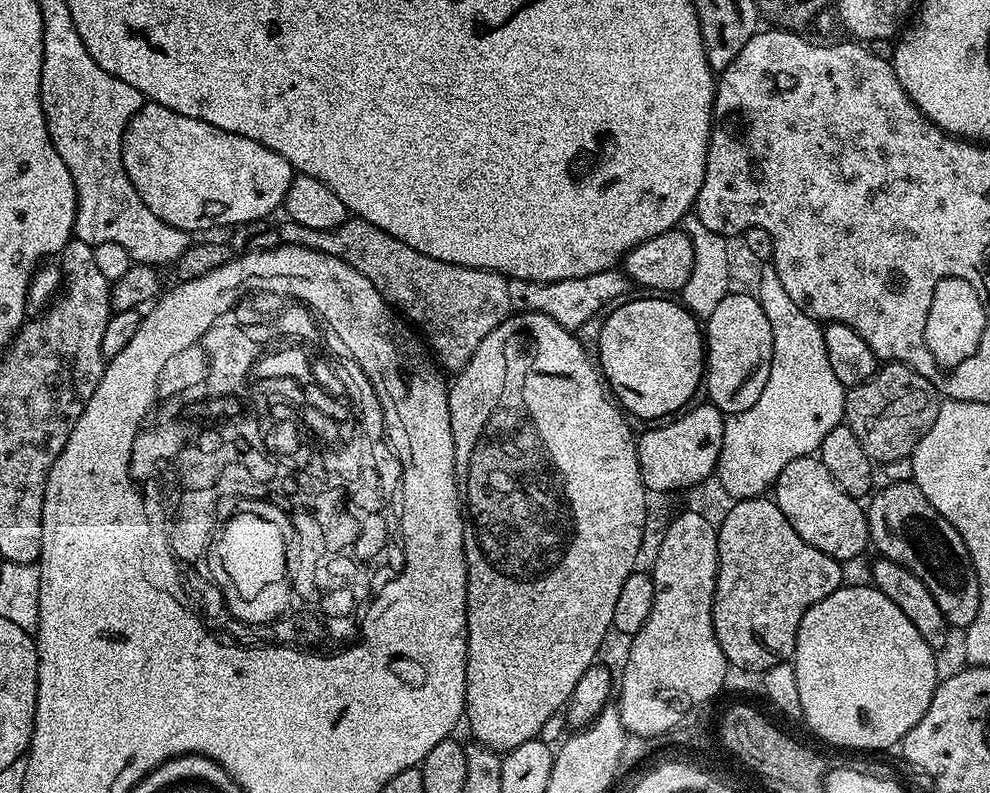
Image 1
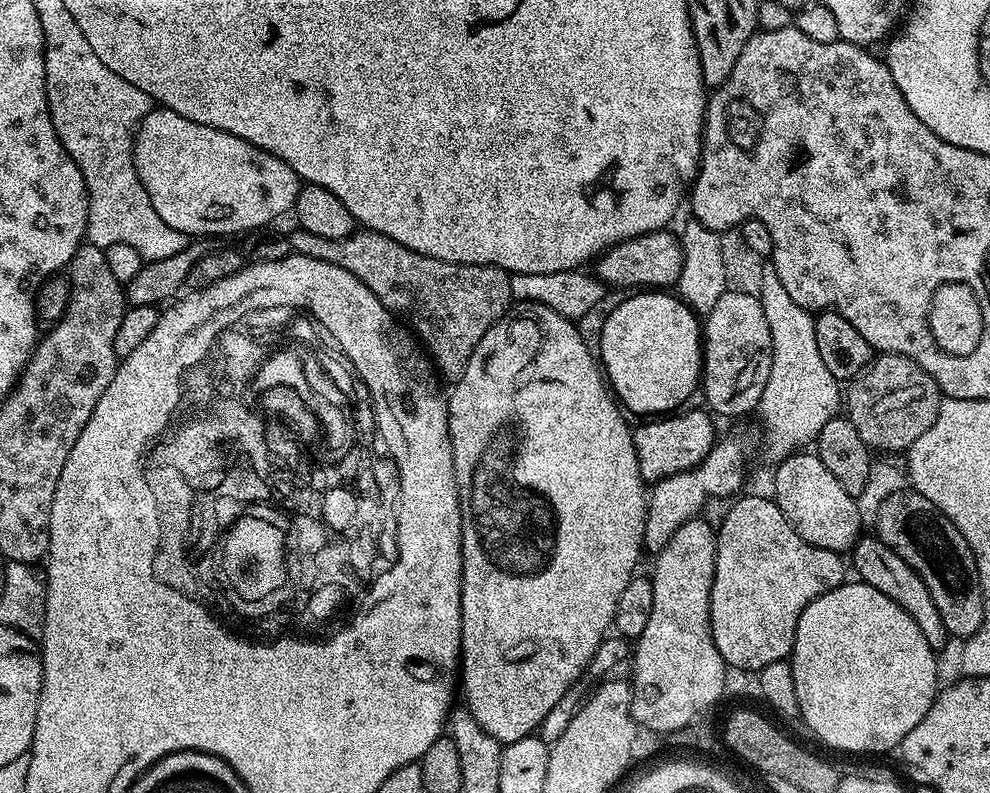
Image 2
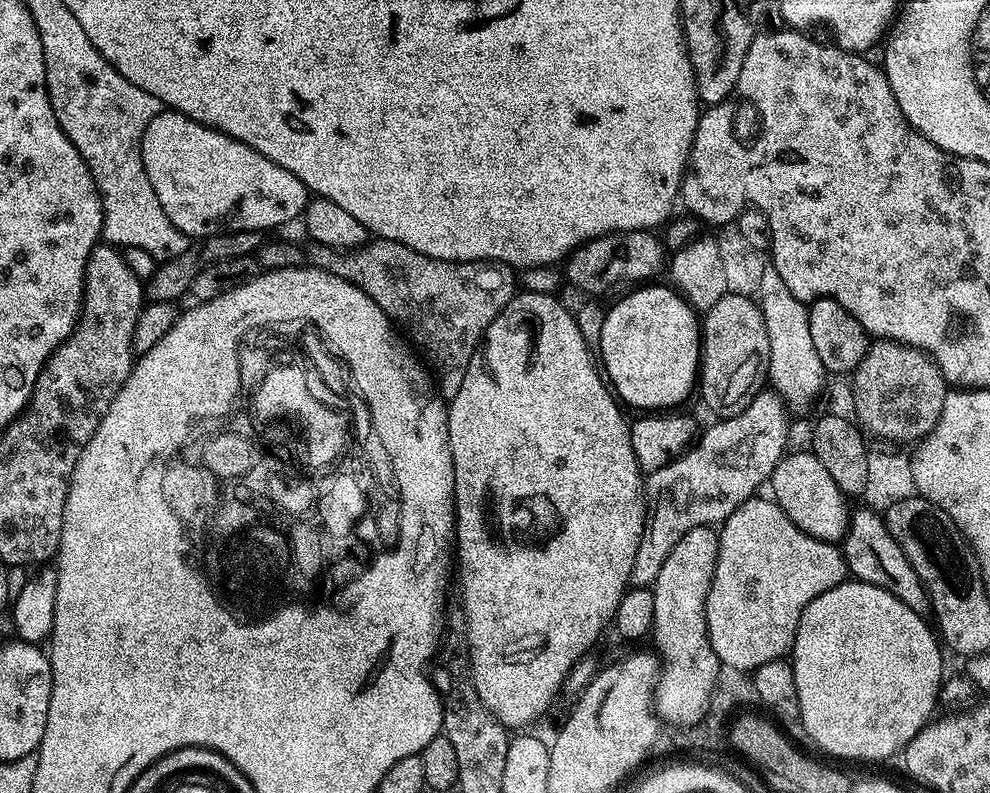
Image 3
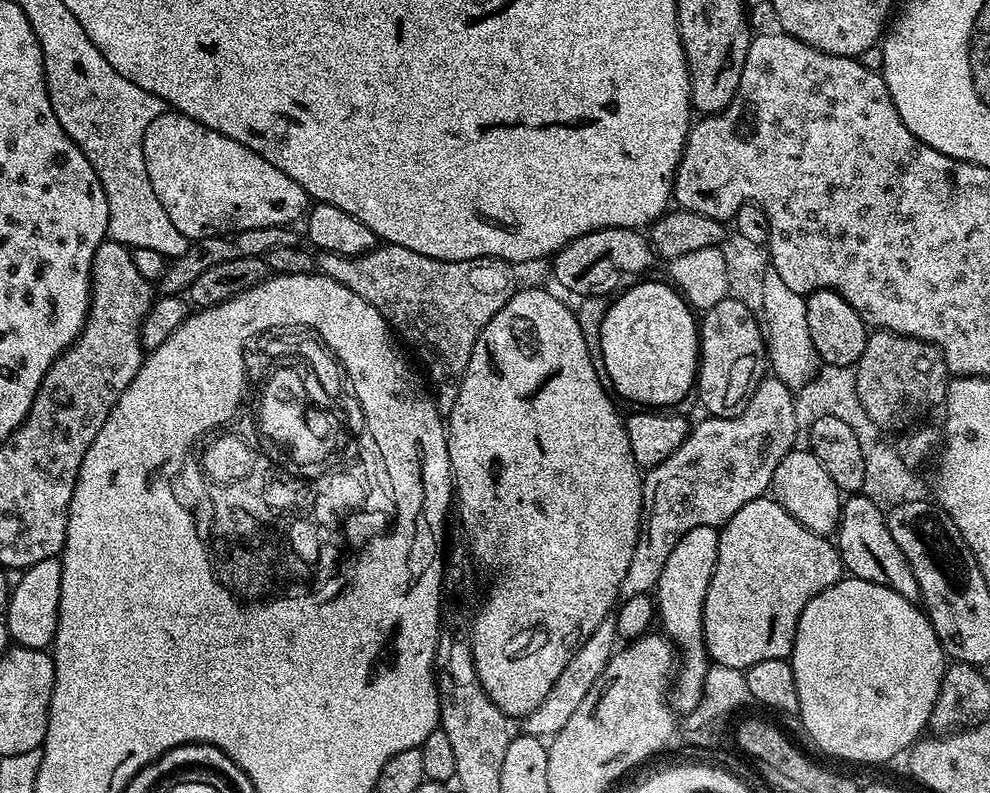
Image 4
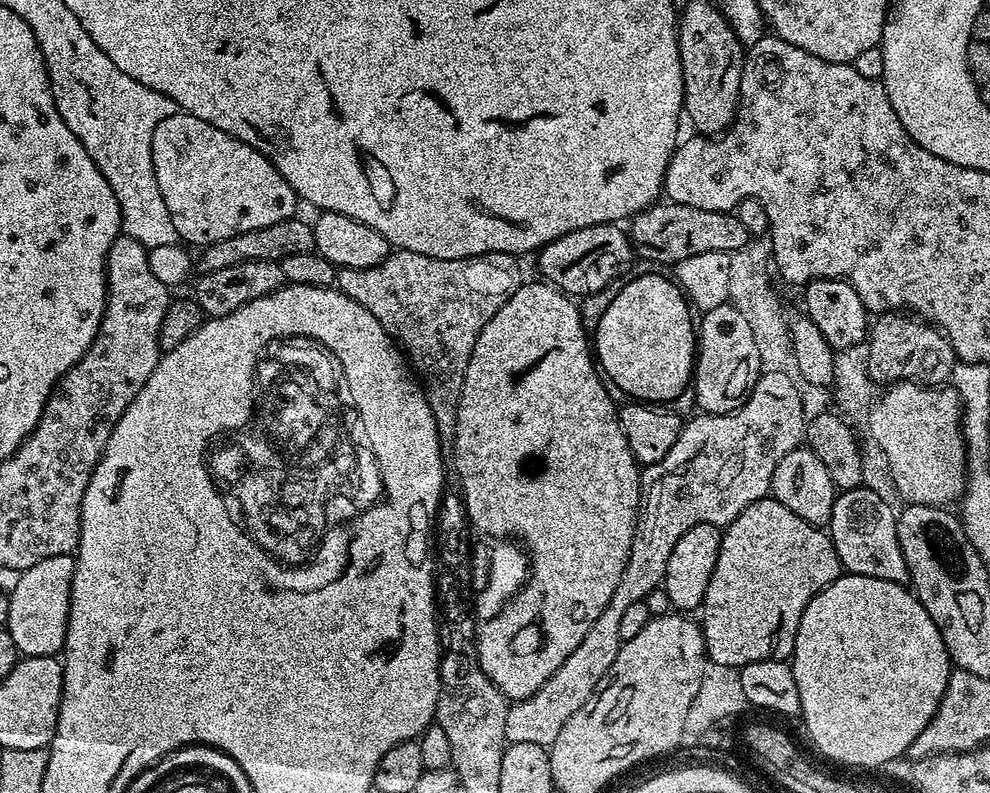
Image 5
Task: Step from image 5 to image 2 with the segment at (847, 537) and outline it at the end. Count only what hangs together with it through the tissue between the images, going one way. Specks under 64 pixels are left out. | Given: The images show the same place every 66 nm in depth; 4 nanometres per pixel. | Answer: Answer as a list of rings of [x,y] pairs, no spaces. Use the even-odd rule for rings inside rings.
[[[861,535],[850,550],[850,564],[851,567],[852,564],[856,567],[856,572],[860,575],[857,577],[863,583],[874,586],[874,590],[879,590],[881,594],[886,594],[890,602],[898,602],[898,606],[902,606],[902,610],[906,610],[906,614],[910,614],[910,618],[918,622],[918,630],[922,630],[926,642],[930,642],[933,650],[941,650],[940,648],[950,643],[946,622],[942,622],[942,614],[938,614],[938,606],[934,606],[930,590],[926,590],[926,582],[922,582],[922,578],[918,578],[918,574],[914,574],[914,570],[906,566],[906,562],[902,562],[902,558],[898,558],[898,554],[894,554],[894,550],[890,550],[890,546],[886,546],[886,542],[882,542],[879,536]]]

